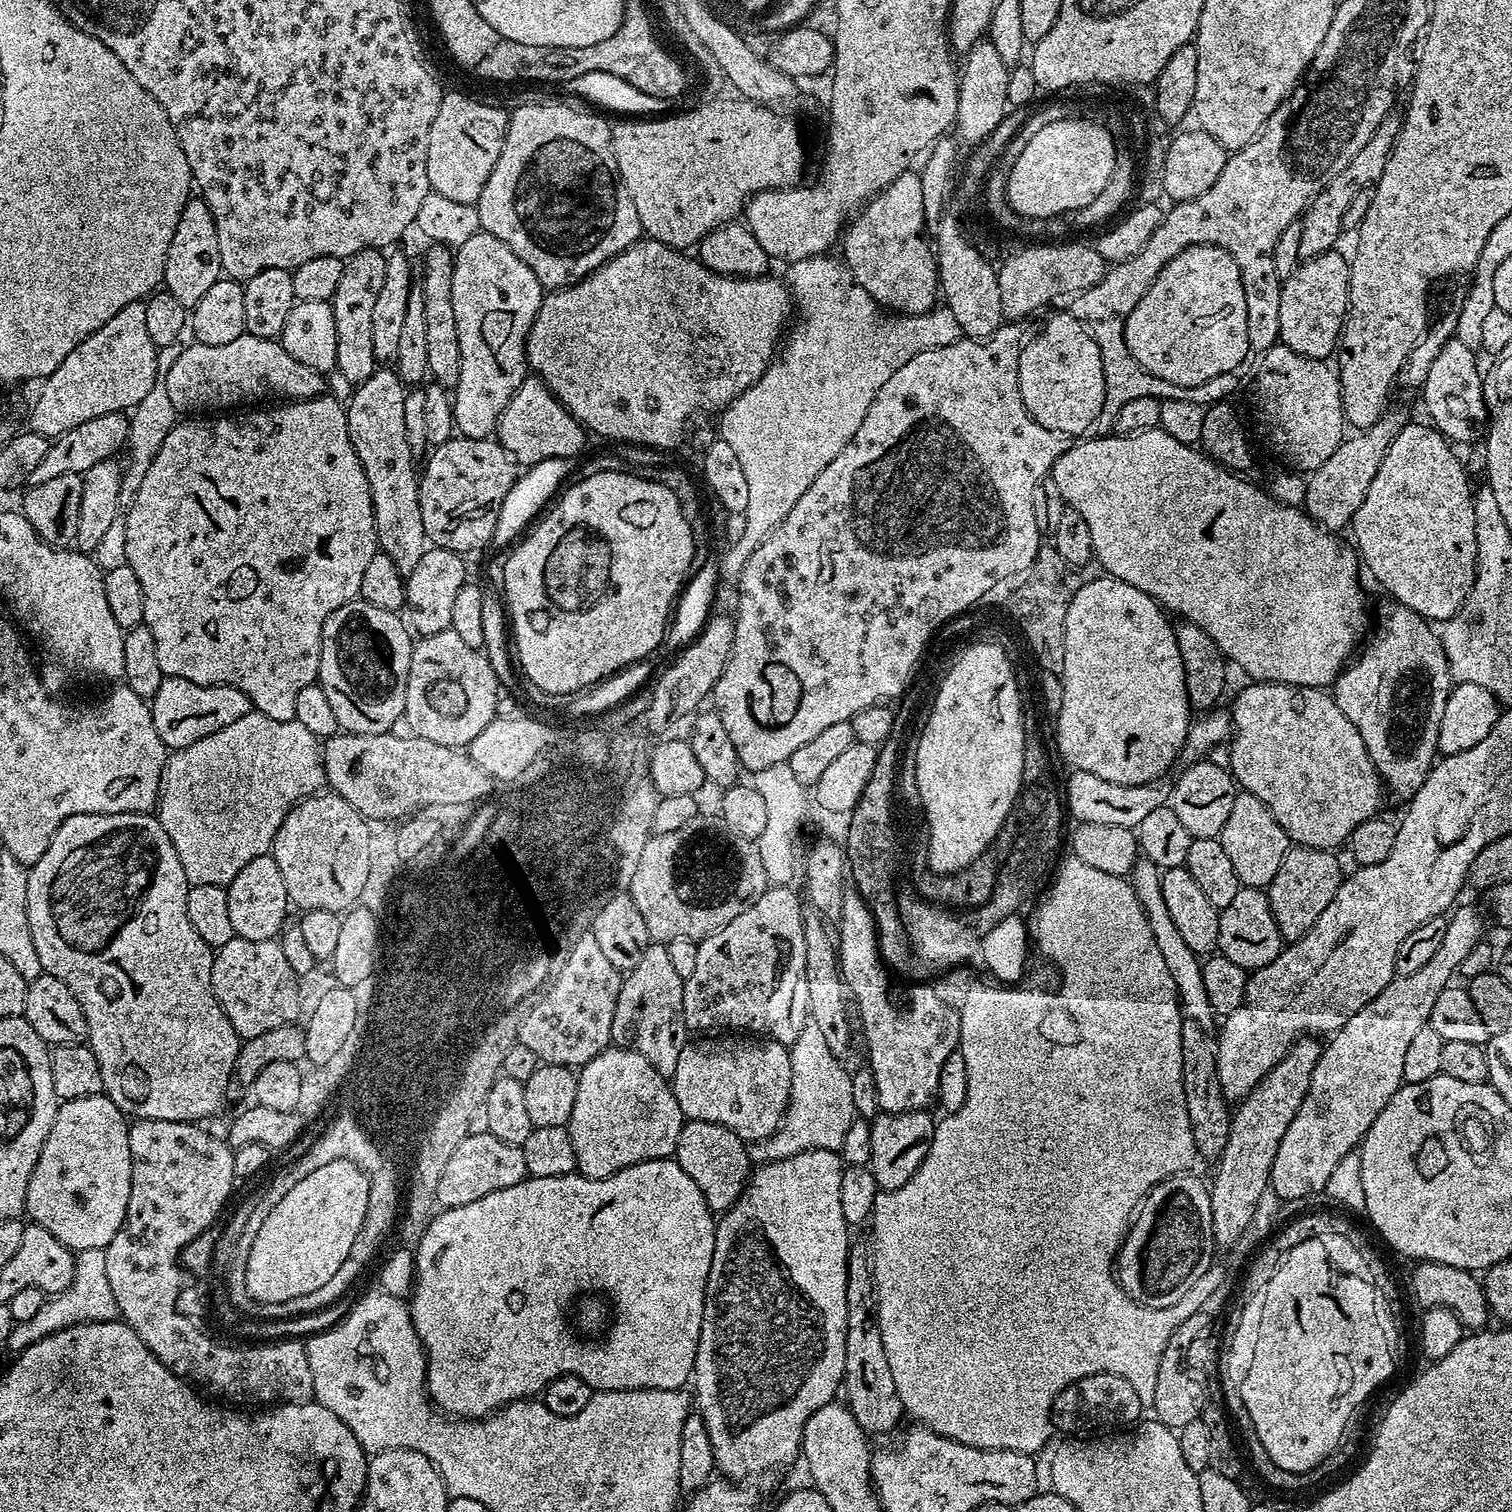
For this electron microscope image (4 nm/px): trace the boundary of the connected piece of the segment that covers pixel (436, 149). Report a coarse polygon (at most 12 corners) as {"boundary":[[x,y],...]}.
{"boundary":[[449,91],[430,126],[429,189],[475,204],[507,111]]}

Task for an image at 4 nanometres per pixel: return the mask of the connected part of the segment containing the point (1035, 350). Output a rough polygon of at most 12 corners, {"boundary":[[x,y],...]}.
{"boundary":[[1054,315],[1021,347],[1019,389],[1044,429],[1083,435],[1107,373],[1087,328]]}

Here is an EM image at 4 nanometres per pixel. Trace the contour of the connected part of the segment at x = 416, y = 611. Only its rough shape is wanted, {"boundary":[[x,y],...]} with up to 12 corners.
{"boundary":[[429,547],[407,573],[417,637],[449,631],[461,553]]}

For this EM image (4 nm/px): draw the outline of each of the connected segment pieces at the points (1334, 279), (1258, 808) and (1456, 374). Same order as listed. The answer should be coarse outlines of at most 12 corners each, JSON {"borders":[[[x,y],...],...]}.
{"borders":[[[1340,250],[1280,285],[1279,343],[1327,361],[1348,315]],[[1243,790],[1218,839],[1245,888],[1267,889],[1290,847]],[[1455,338],[1422,387],[1427,419],[1453,445],[1485,439],[1477,353]]]}

